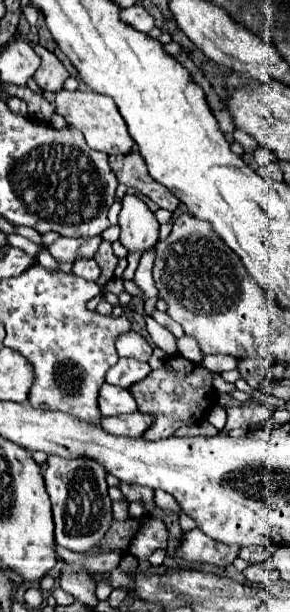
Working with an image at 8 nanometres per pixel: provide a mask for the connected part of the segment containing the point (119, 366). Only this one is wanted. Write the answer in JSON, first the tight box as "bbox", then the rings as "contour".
{"bbox":[106,359,150,387],"contour":[[[120,359],[106,375],[106,383],[118,385],[118,387],[130,387],[138,381],[142,381],[150,373],[150,365],[142,363],[138,359]]]}

